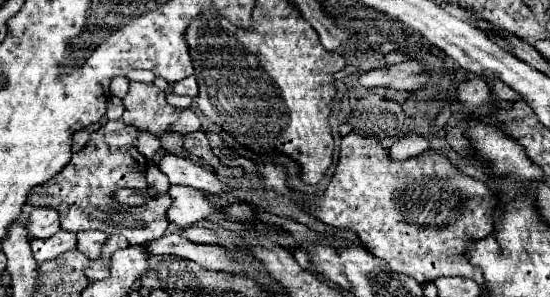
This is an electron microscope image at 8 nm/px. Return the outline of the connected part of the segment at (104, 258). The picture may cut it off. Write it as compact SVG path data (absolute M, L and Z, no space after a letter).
M105 243L101 255L93 261L89 261L89 267L85 267L85 275L91 279L91 281L97 281L97 279L105 279L109 275L109 263L111 263L111 253L117 251L117 243Z

